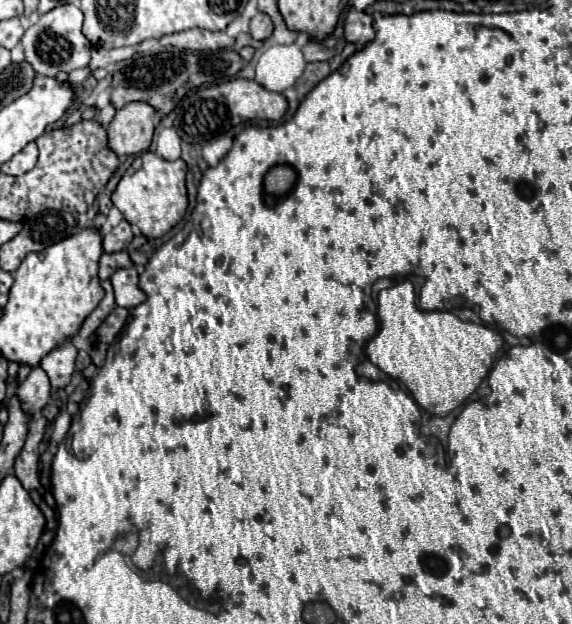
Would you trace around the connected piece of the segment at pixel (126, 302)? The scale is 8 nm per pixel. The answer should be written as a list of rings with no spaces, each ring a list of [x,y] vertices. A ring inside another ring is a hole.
[[[119,268],[111,276],[111,284],[115,290],[115,304],[121,308],[135,308],[145,300],[143,290],[137,284],[139,274],[137,270],[131,268]]]

